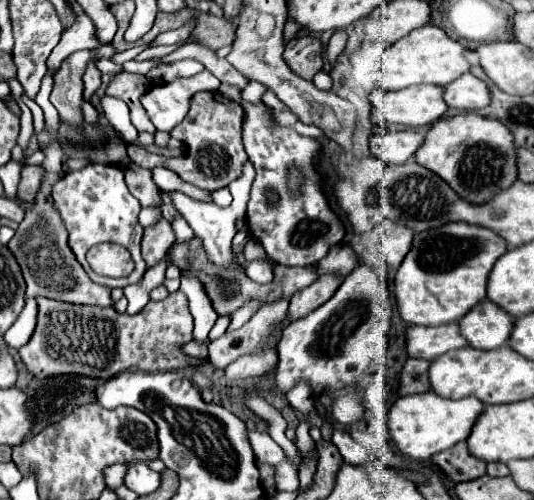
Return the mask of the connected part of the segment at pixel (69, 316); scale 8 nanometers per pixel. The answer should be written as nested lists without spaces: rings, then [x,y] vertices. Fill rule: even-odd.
[[[177,291],[163,301],[149,301],[145,309],[133,317],[115,313],[113,307],[97,309],[37,297],[39,321],[33,341],[19,349],[25,367],[37,379],[53,379],[59,375],[87,375],[97,379],[113,377],[125,369],[141,371],[173,371],[185,365],[199,365],[205,359],[193,359],[179,351],[179,345],[193,339],[193,317],[187,297]]]

